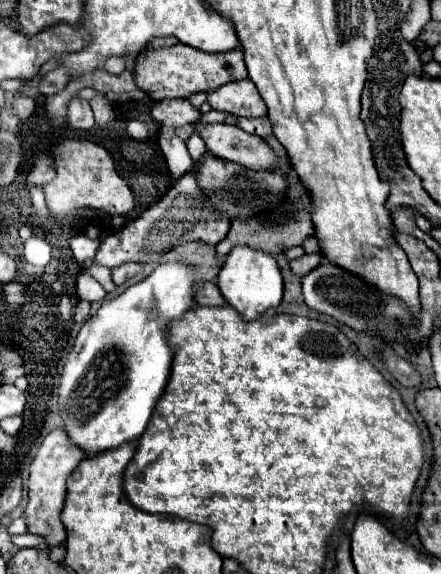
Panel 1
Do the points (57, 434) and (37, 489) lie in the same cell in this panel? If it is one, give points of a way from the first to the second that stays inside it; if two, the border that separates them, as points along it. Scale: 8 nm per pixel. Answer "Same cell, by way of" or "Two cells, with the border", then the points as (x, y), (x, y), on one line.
Same cell, by way of (39, 464)

